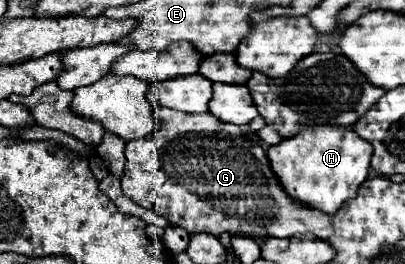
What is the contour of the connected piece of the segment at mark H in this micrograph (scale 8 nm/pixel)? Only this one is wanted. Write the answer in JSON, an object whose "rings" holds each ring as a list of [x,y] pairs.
{"rings":[[[316,126],[316,130],[304,130],[304,134],[288,138],[288,142],[282,140],[268,148],[266,156],[280,186],[292,200],[332,216],[346,200],[356,198],[360,184],[368,178],[372,146],[356,138],[352,128]]]}

